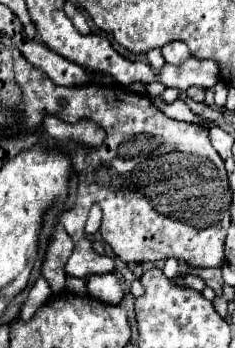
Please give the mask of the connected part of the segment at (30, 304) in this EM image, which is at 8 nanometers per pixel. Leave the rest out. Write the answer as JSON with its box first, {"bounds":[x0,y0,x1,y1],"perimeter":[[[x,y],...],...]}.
{"bounds":[18,277,52,323],"perimeter":[[[40,277],[40,279],[32,285],[32,289],[30,289],[30,293],[28,293],[28,299],[24,301],[24,307],[22,307],[22,313],[20,313],[18,319],[24,321],[24,323],[28,323],[28,321],[32,319],[32,315],[34,315],[44,303],[47,303],[51,295],[52,291],[49,283],[44,277]]]}

